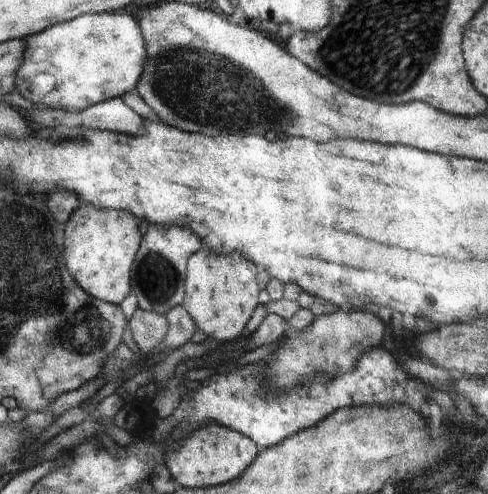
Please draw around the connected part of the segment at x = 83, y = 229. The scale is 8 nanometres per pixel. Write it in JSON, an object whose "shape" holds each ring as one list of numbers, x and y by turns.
{"shape":[[81,207,67,225,67,265,77,283,103,301,121,305,134,293,132,271,143,235,135,215,127,211]]}

